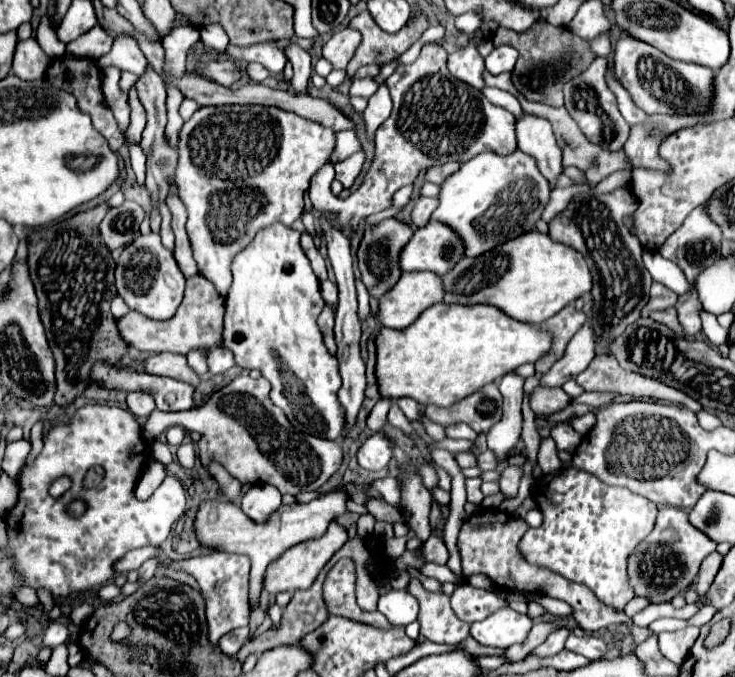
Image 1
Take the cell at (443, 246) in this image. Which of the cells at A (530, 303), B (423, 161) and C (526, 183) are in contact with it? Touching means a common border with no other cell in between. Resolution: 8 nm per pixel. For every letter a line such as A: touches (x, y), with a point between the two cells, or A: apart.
A: touches (453, 266)
B: apart
C: touches (453, 231)

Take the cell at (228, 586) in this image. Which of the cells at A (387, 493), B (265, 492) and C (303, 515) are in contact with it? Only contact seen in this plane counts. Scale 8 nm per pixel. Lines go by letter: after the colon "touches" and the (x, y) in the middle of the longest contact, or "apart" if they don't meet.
A: apart
B: apart
C: touches (249, 569)

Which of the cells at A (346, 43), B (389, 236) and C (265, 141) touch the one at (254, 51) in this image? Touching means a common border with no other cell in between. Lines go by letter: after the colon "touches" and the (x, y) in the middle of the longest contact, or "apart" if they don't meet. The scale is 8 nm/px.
A: apart
B: apart
C: apart

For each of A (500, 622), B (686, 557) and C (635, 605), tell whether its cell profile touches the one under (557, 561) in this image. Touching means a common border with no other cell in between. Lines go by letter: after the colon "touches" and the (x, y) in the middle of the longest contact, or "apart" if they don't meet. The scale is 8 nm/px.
A: apart
B: touches (634, 548)
C: touches (628, 601)

